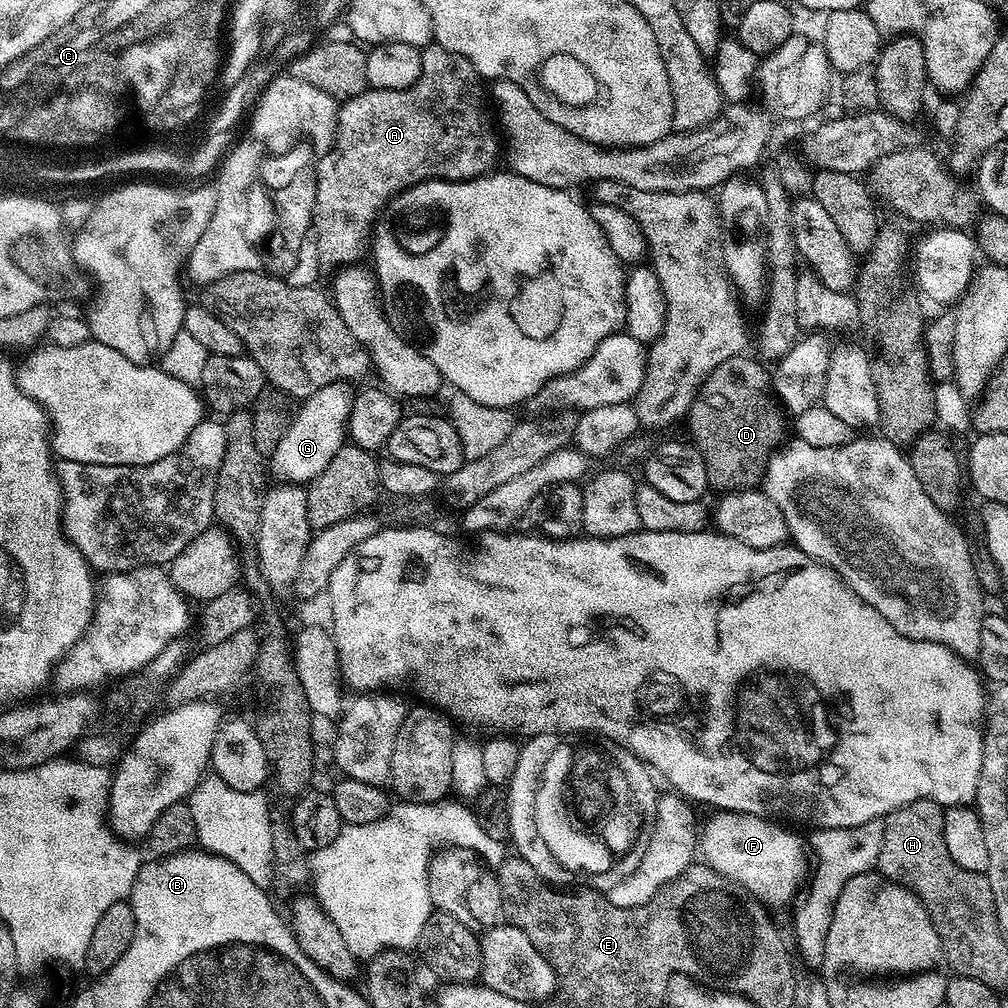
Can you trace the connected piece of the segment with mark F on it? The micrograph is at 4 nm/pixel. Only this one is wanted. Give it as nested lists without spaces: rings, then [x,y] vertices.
[[[716,810],[711,815],[705,824],[703,821],[698,836],[698,852],[708,867],[740,885],[748,895],[772,910],[790,903],[796,891],[805,887],[810,876],[810,852],[806,840],[783,828],[788,826],[766,816],[745,812]]]

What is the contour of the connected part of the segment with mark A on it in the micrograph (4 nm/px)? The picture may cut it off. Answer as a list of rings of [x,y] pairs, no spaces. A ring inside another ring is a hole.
[[[435,42],[428,45],[420,53],[422,58],[422,74],[414,86],[406,90],[382,90],[381,88],[368,88],[362,94],[351,96],[349,100],[343,101],[338,108],[338,127],[336,130],[336,144],[326,155],[319,157],[315,165],[316,170],[316,201],[312,211],[312,227],[314,239],[318,246],[320,263],[325,269],[333,268],[339,270],[345,266],[356,266],[360,260],[369,255],[370,245],[374,239],[374,229],[377,227],[376,219],[380,216],[380,211],[387,206],[391,200],[395,201],[400,193],[412,188],[416,184],[421,184],[427,180],[477,180],[479,176],[487,176],[497,167],[496,155],[501,155],[502,144],[498,139],[497,129],[494,127],[494,120],[488,117],[488,112],[483,108],[484,100],[486,104],[486,88],[482,83],[482,78],[474,70],[474,66],[462,54],[454,54],[446,50]]]

